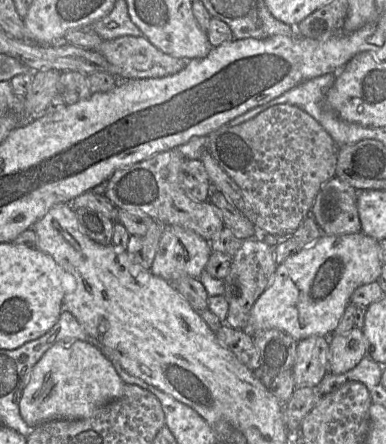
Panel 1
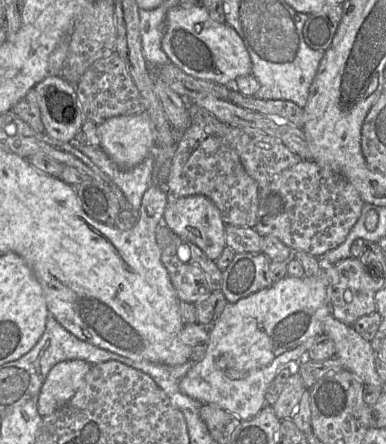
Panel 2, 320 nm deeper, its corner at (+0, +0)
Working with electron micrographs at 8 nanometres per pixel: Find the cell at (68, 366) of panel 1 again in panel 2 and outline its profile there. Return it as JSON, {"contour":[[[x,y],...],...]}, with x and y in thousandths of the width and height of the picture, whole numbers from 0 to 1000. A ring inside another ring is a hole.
{"contour":[[[218,811],[161,813],[127,836],[101,885],[96,926],[124,937],[166,914],[212,867],[236,829]]]}

